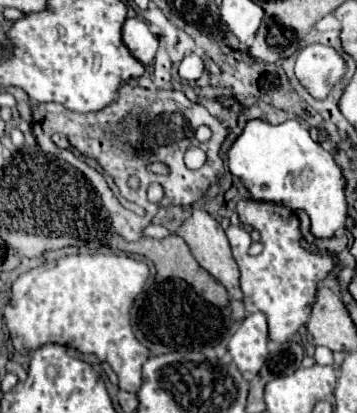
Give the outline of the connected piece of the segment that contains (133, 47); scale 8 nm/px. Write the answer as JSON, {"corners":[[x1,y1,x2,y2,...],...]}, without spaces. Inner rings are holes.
{"corners":[[127,18,123,24,123,42,129,52,141,62,149,64,155,58,157,36,149,30,149,26,139,18]]}

